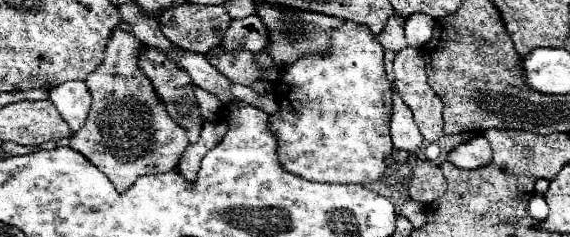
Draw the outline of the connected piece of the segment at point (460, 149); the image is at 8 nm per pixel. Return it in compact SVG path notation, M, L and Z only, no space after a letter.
M476 135L472 141L452 149L448 153L448 161L460 169L478 169L492 161L492 147L486 137Z

